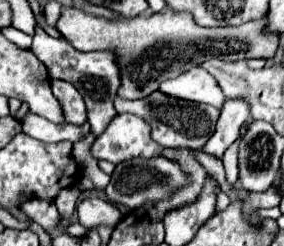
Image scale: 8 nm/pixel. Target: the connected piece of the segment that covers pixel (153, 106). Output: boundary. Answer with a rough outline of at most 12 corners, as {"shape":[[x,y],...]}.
{"shape":[[159,91],[115,97],[117,113],[147,119],[161,147],[201,149],[219,109]]}

